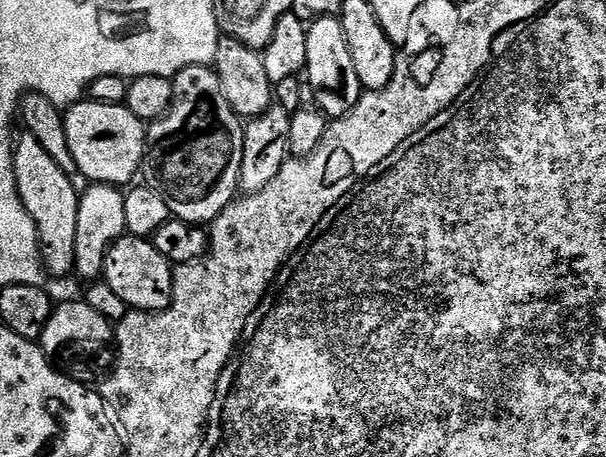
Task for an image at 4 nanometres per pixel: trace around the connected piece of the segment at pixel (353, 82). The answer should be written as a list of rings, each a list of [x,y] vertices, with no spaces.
[[[340,16],[315,17],[307,25],[307,63],[304,76],[307,89],[313,92],[312,104],[326,118],[336,119],[347,115],[359,103],[363,92],[355,62],[351,60],[351,47],[347,47],[347,35],[343,35]]]

